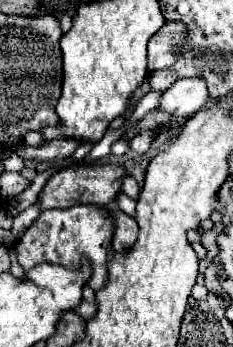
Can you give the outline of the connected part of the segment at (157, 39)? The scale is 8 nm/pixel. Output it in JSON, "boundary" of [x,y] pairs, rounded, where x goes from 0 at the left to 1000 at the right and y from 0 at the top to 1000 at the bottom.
{"boundary":[[[717,63],[639,115],[639,156],[631,156],[639,207],[665,207],[674,196],[725,196],[742,190],[742,173],[768,167],[777,133],[760,127],[760,98],[794,98],[794,69]]]}

